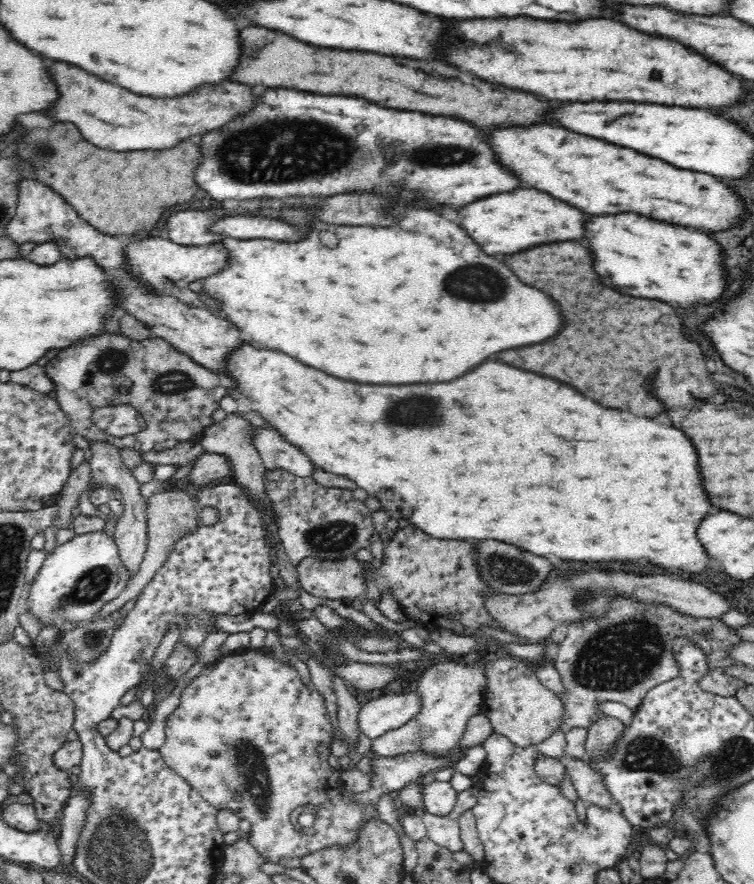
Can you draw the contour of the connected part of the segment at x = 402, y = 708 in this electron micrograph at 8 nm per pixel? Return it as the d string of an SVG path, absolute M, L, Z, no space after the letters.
M407 691L385 695L361 705L357 715L357 727L374 740L399 728L416 712L416 693Z

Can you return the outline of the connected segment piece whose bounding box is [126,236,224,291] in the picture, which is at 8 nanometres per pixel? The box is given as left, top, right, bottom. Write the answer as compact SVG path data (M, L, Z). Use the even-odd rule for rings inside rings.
M150 236L139 243L127 246L126 249L135 272L139 272L139 276L143 276L147 284L154 284L155 288L164 291L167 289L167 283L174 283L180 279L186 282L195 281L197 277L204 276L204 272L216 272L216 268L224 264L224 252L220 252L220 248L186 248Z

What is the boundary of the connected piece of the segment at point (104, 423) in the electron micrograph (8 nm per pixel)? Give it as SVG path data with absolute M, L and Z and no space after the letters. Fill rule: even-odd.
M132 405L96 407L88 416L89 424L110 437L128 437L147 427L144 417Z

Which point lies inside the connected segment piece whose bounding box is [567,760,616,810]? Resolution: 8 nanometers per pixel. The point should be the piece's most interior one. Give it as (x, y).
(587, 783)

